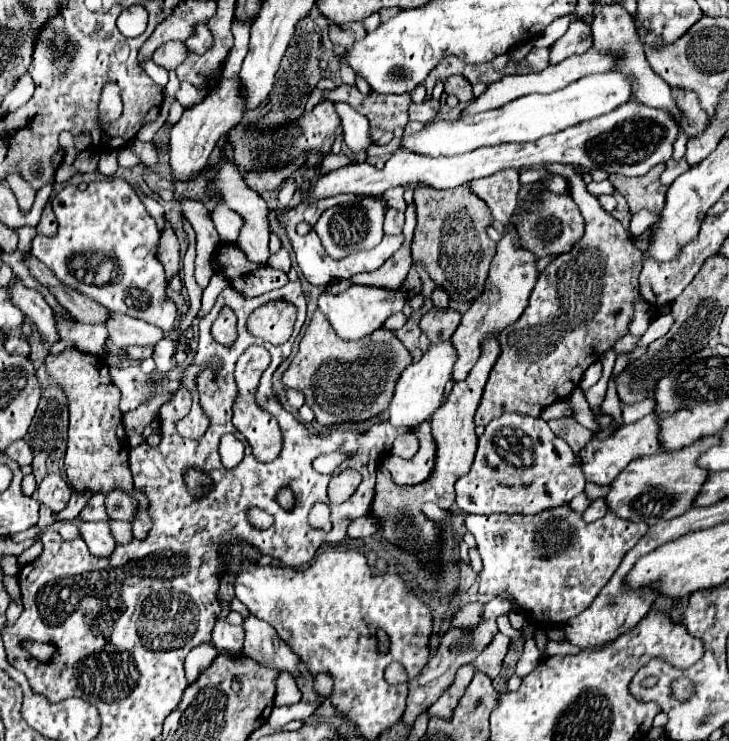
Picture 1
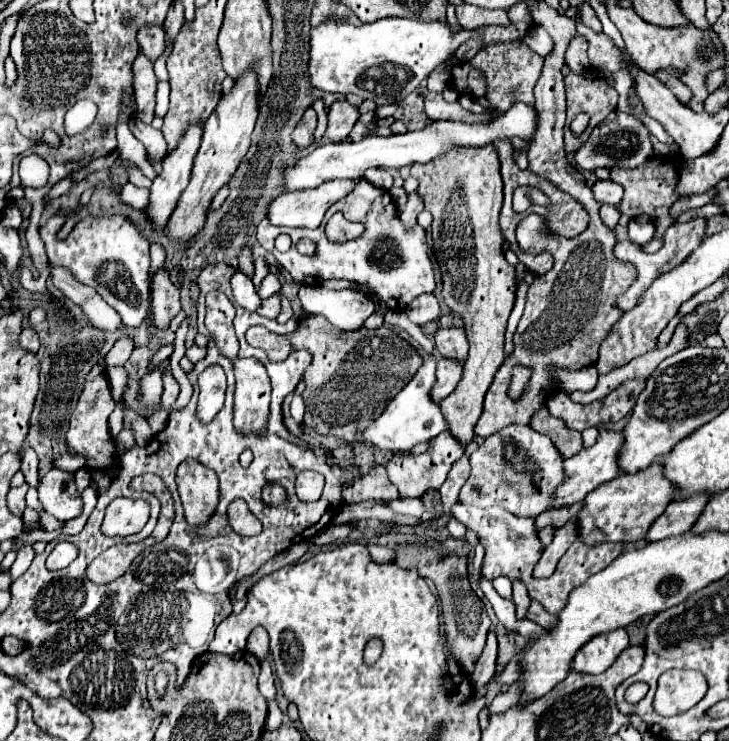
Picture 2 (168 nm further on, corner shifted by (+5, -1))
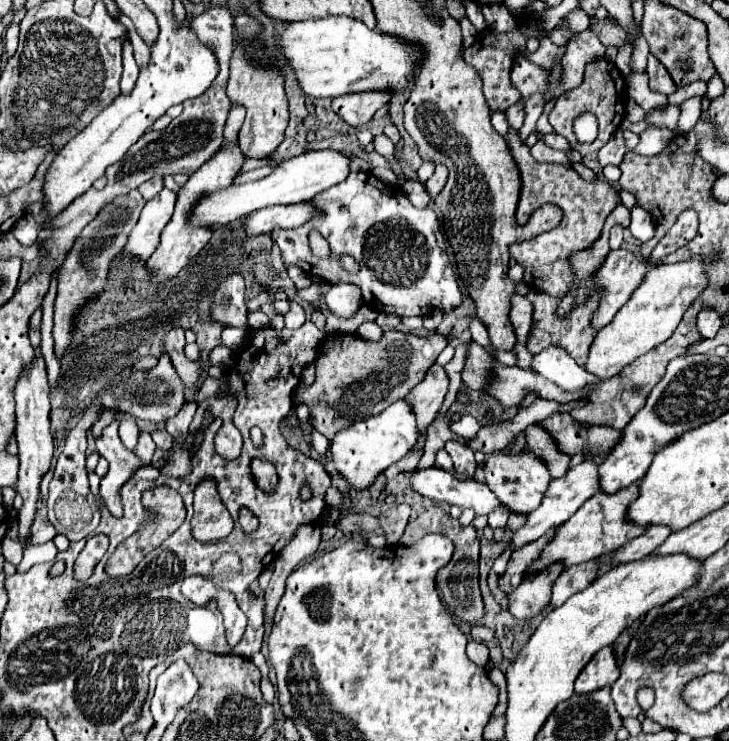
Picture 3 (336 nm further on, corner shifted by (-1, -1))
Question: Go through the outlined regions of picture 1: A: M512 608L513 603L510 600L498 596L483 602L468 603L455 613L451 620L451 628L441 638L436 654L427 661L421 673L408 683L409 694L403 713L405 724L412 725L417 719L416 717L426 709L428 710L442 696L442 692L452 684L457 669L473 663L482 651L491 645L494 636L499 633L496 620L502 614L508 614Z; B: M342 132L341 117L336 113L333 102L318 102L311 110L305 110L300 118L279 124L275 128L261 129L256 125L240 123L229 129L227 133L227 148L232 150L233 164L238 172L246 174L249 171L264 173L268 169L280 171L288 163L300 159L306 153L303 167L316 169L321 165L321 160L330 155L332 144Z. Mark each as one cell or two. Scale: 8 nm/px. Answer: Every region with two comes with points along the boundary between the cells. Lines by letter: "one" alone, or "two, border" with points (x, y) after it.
A: two, border (482, 602), (479, 620), (472, 627), (454, 626), (451, 628)
B: one

